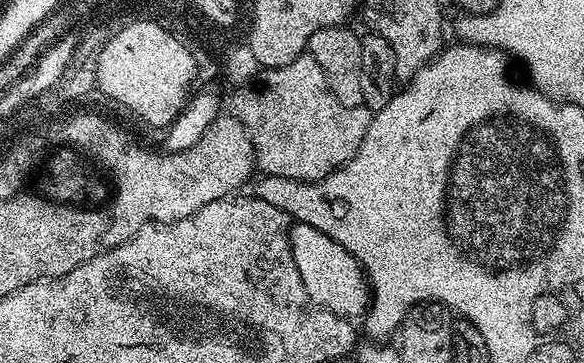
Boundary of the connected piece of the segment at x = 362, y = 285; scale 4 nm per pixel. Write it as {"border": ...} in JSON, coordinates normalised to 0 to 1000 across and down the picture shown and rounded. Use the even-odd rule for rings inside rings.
{"border":[[[510,612],[498,617],[495,669],[507,741],[521,777],[522,807],[539,848],[604,884],[627,868],[637,829],[632,774],[625,741],[592,683],[531,617]]]}

